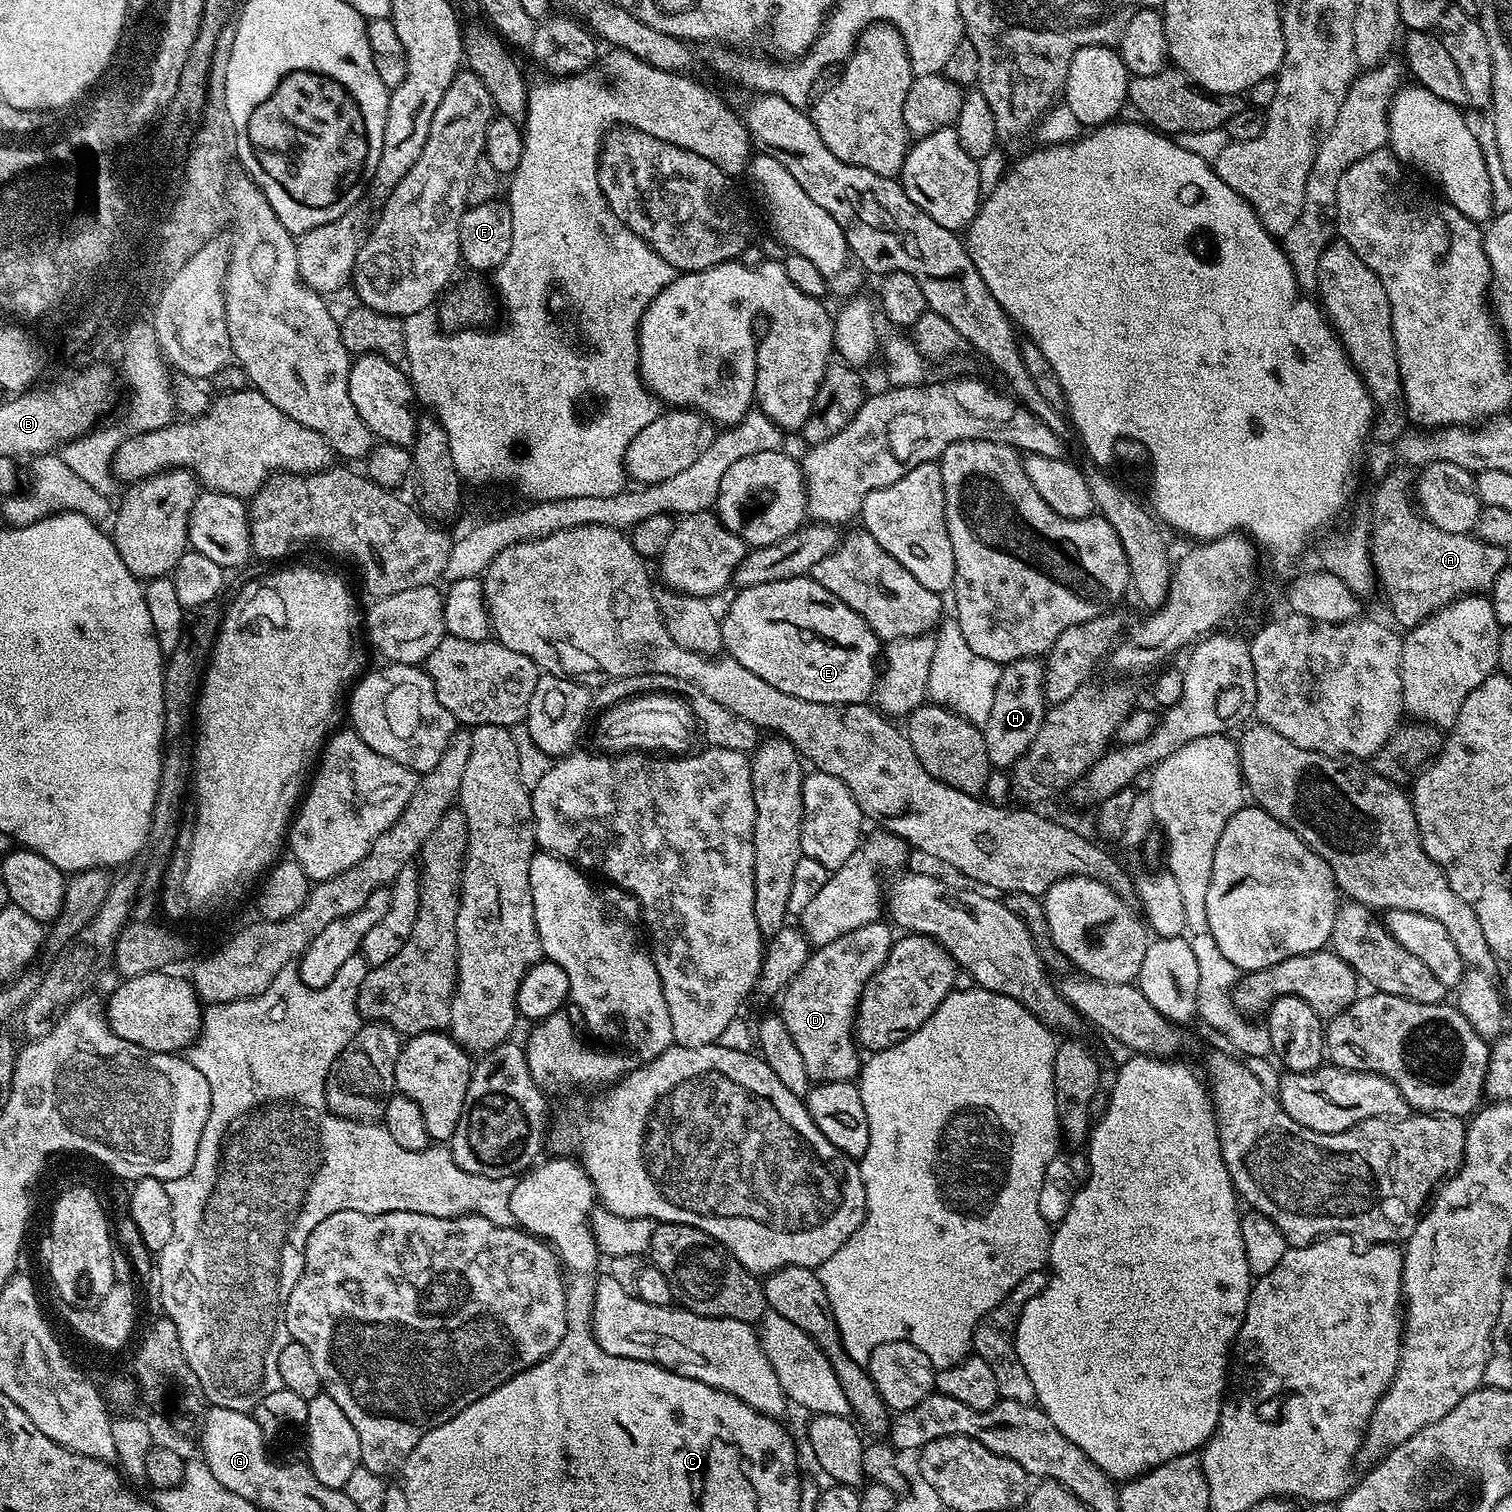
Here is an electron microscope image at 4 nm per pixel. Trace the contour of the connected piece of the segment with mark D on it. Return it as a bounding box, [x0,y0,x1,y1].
[782,922,893,1082]

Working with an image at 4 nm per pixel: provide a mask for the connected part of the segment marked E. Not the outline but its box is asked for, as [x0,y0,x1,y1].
[720,575,882,704]

